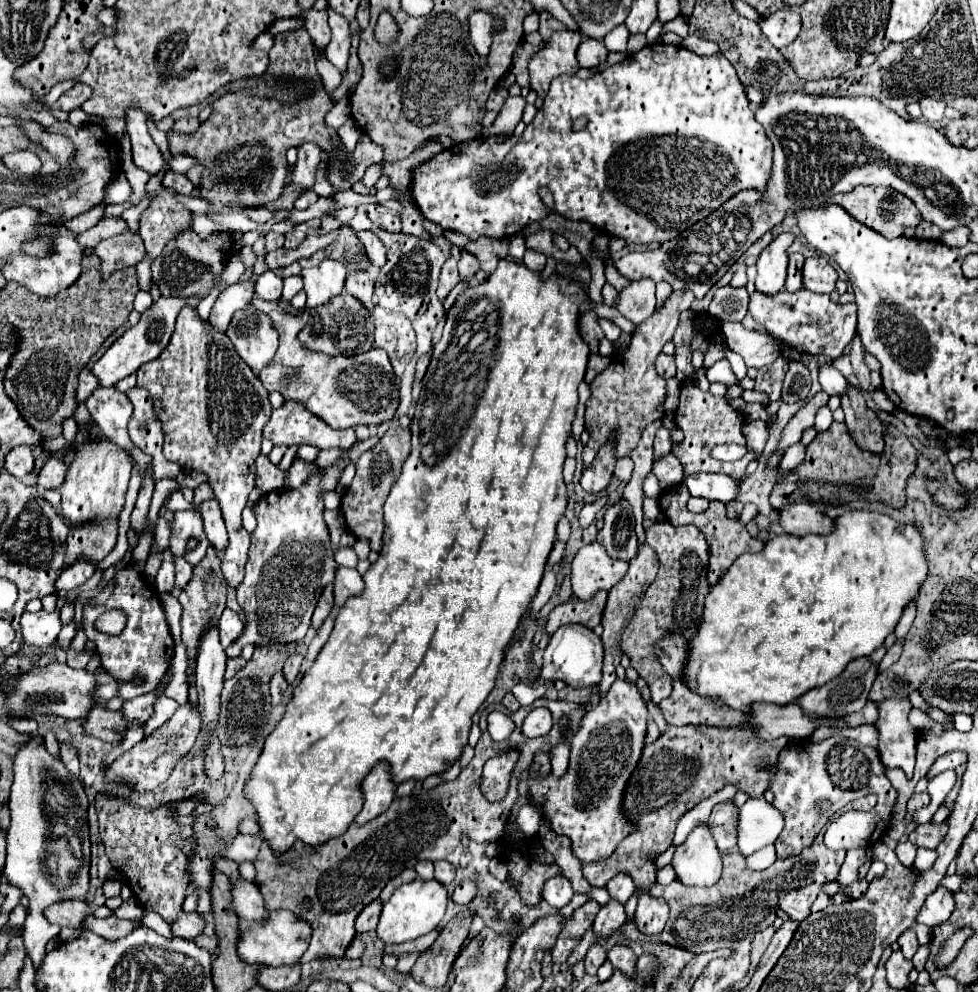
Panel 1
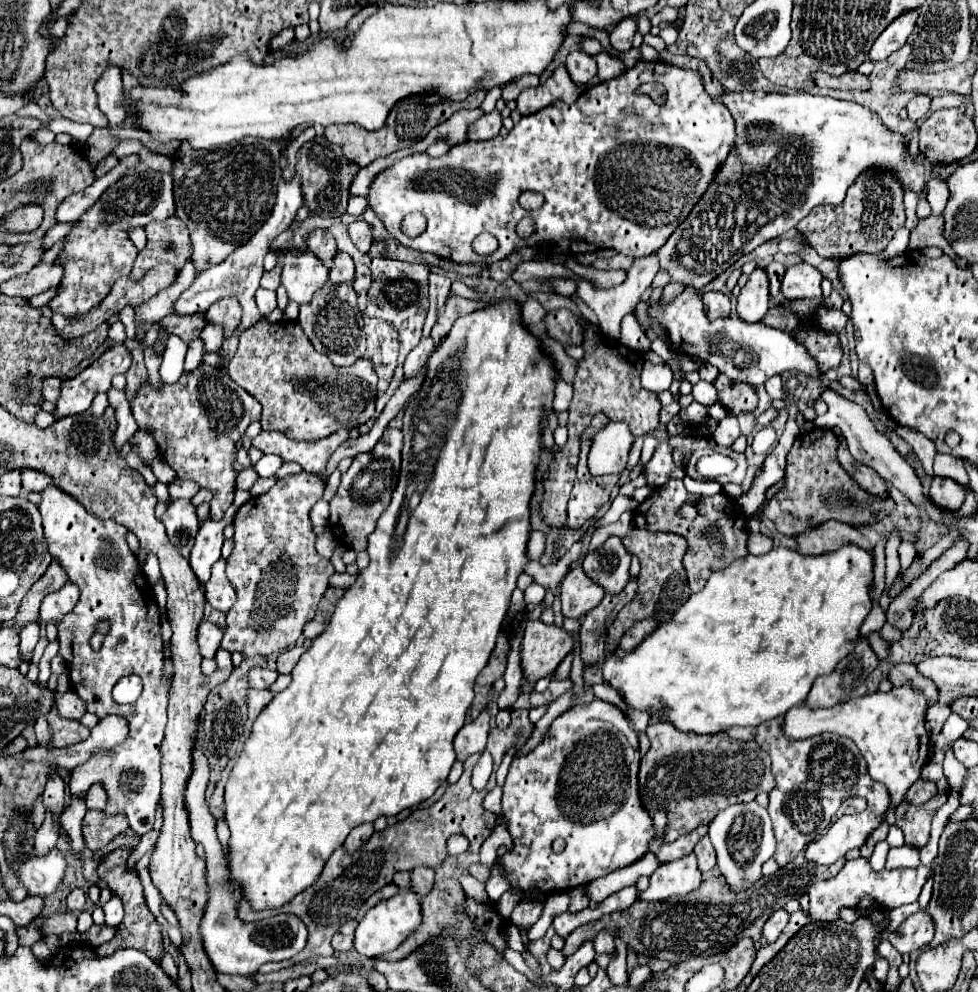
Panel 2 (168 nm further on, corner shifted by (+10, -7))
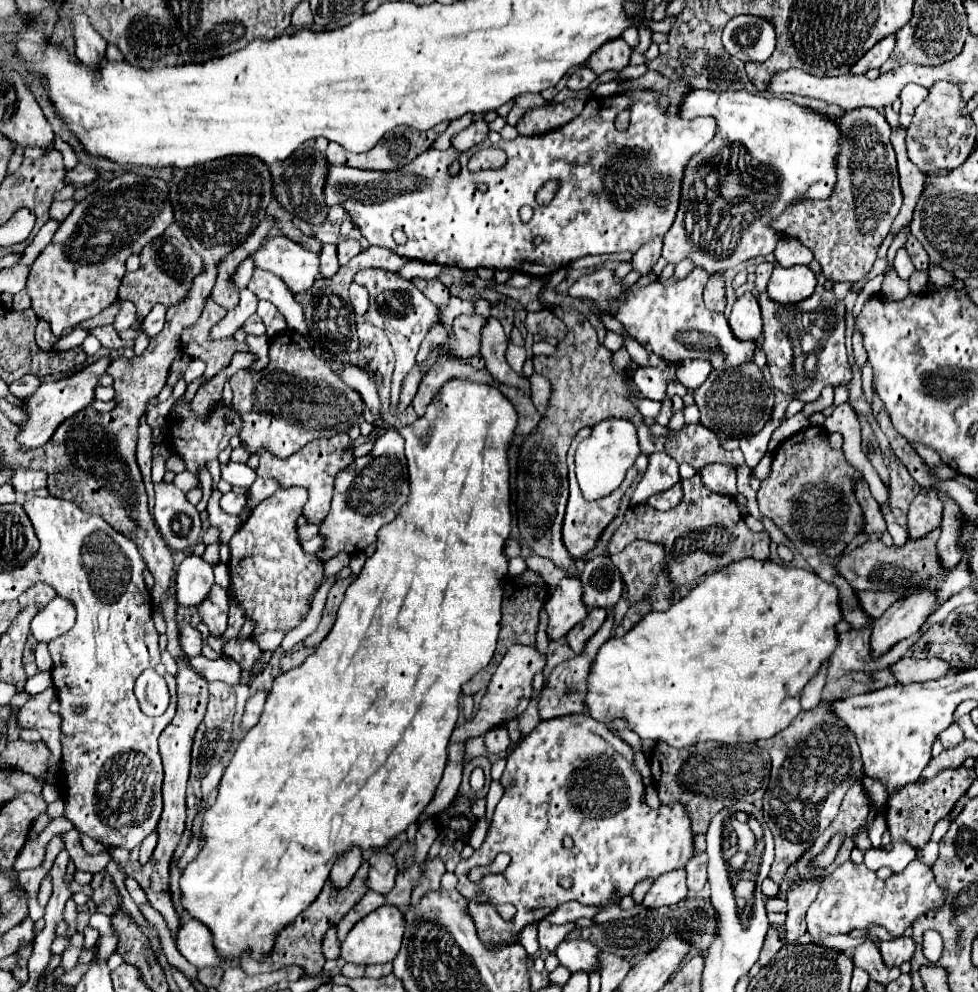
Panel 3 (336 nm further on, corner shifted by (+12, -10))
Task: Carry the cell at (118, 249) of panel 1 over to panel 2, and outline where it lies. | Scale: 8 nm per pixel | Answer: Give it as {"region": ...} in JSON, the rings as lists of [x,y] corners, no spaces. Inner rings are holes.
{"region":[[[131,172],[109,186],[101,198],[75,222],[73,230],[65,236],[65,244],[55,262],[63,266],[63,278],[57,294],[47,302],[53,312],[63,314],[67,320],[95,308],[111,290],[111,286],[131,272],[137,250],[129,240],[129,230],[143,228],[149,222],[161,222],[175,214],[173,202],[173,176],[167,172]]]}

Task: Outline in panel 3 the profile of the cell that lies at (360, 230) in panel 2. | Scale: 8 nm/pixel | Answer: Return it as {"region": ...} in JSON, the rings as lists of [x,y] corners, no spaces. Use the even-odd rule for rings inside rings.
{"region":[[[343,239],[343,241],[337,245],[339,263],[341,263],[341,265],[347,265],[347,261],[349,261],[351,257],[355,257],[359,251],[361,251],[361,245],[359,245],[357,239]]]}

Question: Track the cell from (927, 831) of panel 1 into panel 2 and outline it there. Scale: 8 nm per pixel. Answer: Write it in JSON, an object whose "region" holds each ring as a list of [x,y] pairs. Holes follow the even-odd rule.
{"region":[[[935,794],[931,800],[927,800],[921,806],[911,804],[909,800],[905,800],[903,806],[899,806],[897,826],[905,834],[905,844],[915,848],[923,848],[927,844],[935,810],[945,802],[947,802],[947,794]]]}

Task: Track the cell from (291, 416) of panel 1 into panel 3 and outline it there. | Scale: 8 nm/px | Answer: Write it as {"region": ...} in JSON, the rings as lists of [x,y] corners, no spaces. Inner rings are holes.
{"region":[[[337,433],[337,435],[329,437],[329,439],[321,437],[317,441],[311,441],[301,451],[297,451],[291,457],[285,457],[285,459],[273,457],[273,453],[269,453],[267,449],[263,449],[259,453],[257,475],[259,477],[275,477],[275,479],[279,479],[279,483],[283,487],[299,485],[299,487],[309,489],[309,501],[303,507],[303,515],[307,515],[311,523],[321,523],[327,517],[327,513],[329,513],[329,505],[331,505],[331,497],[333,497],[333,479],[335,479],[335,475],[353,461],[353,455],[349,451],[345,451],[345,447],[349,445],[349,441],[351,439],[349,439],[347,433]]]}

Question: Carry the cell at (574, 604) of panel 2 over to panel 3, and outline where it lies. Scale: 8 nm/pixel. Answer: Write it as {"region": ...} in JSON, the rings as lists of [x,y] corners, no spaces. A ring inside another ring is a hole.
{"region":[[[565,577],[557,585],[557,589],[551,593],[551,599],[547,601],[547,613],[549,613],[549,639],[559,639],[567,635],[577,623],[581,623],[589,609],[581,601],[583,589],[579,577]]]}

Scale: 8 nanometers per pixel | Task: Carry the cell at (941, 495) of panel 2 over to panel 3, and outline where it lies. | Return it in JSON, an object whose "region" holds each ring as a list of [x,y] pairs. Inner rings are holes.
{"region":[[[933,487],[921,491],[913,499],[909,515],[907,515],[909,537],[911,539],[925,537],[925,533],[941,525],[941,517],[943,517],[943,501],[939,499],[939,491]]]}

